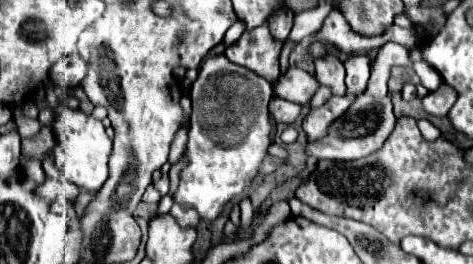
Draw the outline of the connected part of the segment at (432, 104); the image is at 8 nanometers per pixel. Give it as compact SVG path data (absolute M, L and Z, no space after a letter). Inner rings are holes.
M442 84L438 90L422 98L422 108L430 116L446 116L454 106L454 102L456 102L456 92L448 84Z

